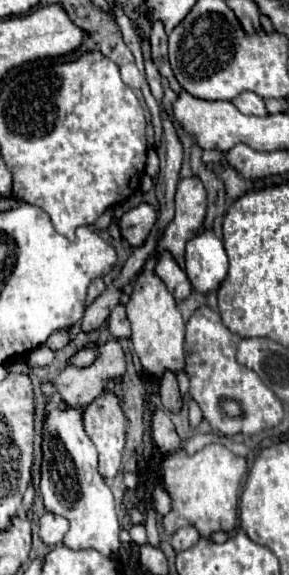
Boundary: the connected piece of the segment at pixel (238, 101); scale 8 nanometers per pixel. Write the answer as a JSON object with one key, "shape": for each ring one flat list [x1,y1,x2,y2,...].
{"shape":[[243,92,241,96,237,96,233,100,233,104,237,106,237,110,241,114,253,114,253,116,267,116,267,110,265,110,265,102,263,98,259,98,257,94,253,92]]}

